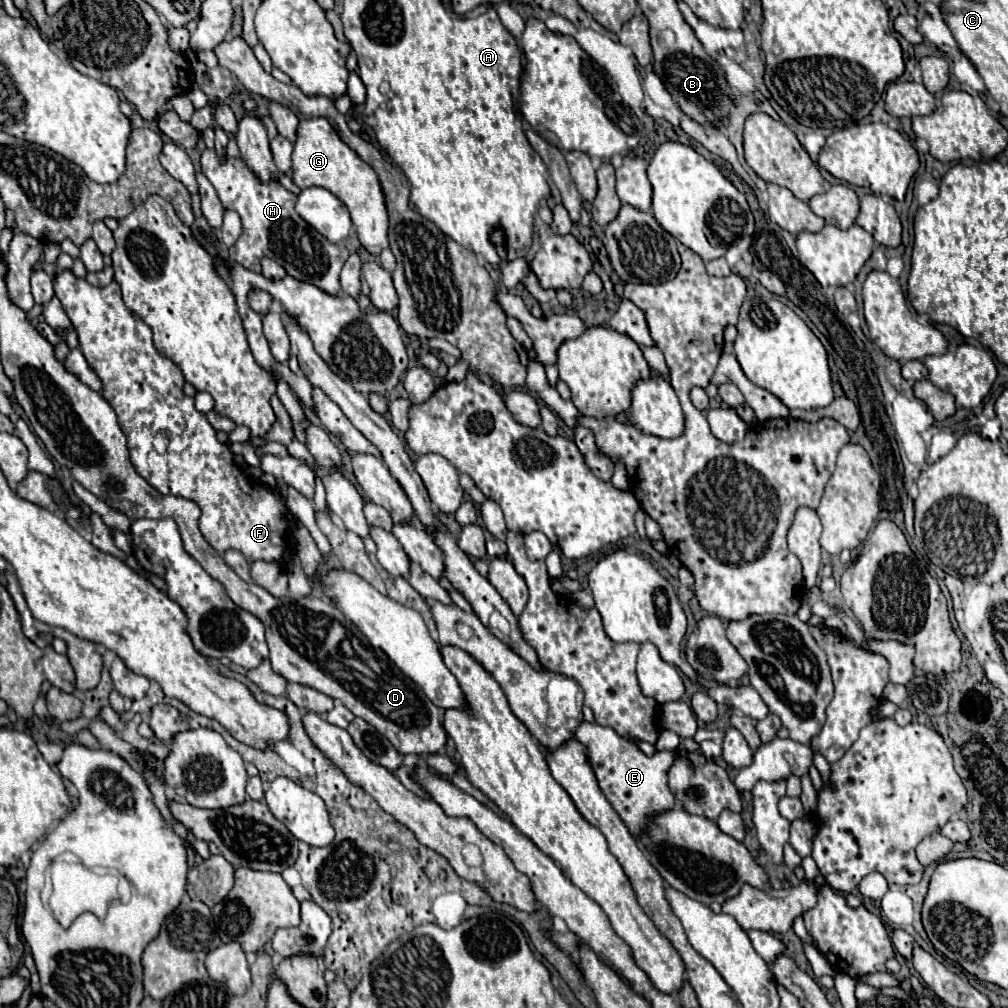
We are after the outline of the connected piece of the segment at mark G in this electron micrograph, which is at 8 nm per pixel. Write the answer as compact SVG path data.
M326 118L300 120L292 152L292 180L302 190L310 186L322 186L330 190L348 208L358 238L368 252L378 256L384 248L388 248L388 212L378 176L368 164L358 160L356 152L350 152L350 148L342 144L340 136Z

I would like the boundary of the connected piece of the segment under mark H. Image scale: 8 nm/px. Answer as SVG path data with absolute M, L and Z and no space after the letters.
M206 148L200 156L200 166L204 176L212 182L218 198L226 210L234 210L242 218L244 232L238 242L230 248L230 260L244 266L246 270L260 272L260 260L264 256L278 262L292 278L312 284L330 296L338 296L340 290L340 270L348 260L346 246L332 244L314 228L310 228L294 210L296 196L288 192L280 182L258 184L254 174L240 158L222 158L214 148Z

